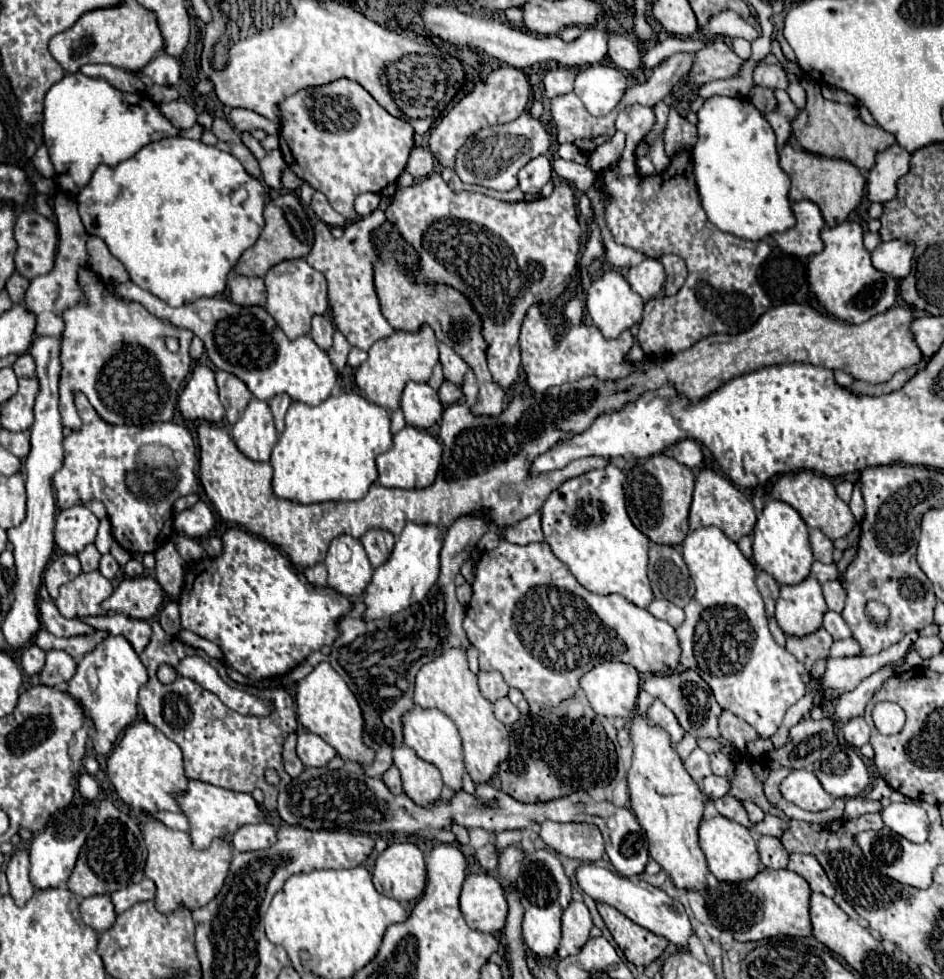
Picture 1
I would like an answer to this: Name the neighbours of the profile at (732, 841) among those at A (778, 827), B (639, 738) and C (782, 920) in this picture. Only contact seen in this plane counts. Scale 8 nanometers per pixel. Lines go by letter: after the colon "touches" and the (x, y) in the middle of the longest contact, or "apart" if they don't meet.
A: touches (752, 833)
B: touches (701, 848)
C: touches (741, 880)

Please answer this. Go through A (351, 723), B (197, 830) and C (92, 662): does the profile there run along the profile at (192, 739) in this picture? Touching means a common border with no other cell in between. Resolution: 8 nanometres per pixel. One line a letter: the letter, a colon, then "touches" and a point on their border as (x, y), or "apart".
A: touches (296, 715)
B: touches (219, 786)
C: touches (144, 683)

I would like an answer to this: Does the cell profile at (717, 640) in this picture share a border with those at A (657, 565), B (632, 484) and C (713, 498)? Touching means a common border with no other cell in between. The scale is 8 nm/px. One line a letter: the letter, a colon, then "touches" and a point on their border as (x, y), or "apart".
A: touches (690, 577)
B: touches (684, 538)
C: touches (716, 526)

